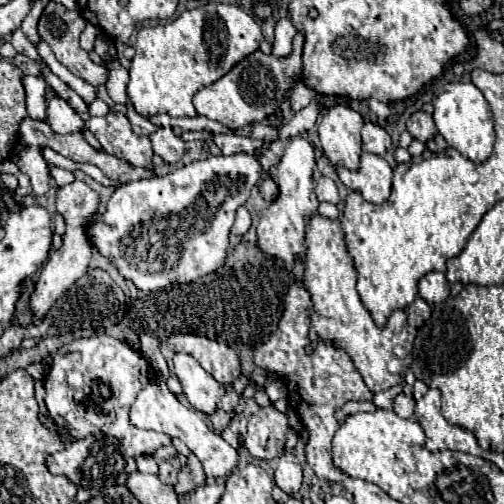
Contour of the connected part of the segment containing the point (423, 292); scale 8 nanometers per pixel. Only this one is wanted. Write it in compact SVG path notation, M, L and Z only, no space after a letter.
M430 272L418 282L420 298L424 298L428 304L438 304L448 298L450 294L450 282L442 272Z

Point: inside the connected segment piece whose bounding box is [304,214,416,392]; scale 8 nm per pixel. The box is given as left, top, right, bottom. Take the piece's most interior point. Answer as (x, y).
(382, 355)

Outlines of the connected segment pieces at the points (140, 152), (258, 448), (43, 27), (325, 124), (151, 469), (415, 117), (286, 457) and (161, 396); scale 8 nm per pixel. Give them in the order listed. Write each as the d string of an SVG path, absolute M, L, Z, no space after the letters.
M110 112L104 118L90 116L86 124L96 124L96 138L112 156L126 156L132 166L152 168L152 144L148 136L136 136L122 112Z
M274 406L260 408L248 420L248 434L244 446L254 458L274 460L276 452L290 452L298 442L294 430L290 430L288 420Z
M50 2L46 8L44 8L44 14L38 22L38 32L40 32L40 38L52 48L52 52L56 54L58 62L64 64L74 76L80 76L94 87L105 84L108 80L108 68L106 62L104 64L96 64L90 60L88 52L80 48L78 44L78 36L80 32L84 30L86 26L86 20L82 18L82 14L78 10L68 10L66 6L62 4L56 4L56 2Z
M336 104L332 106L318 126L320 144L334 168L342 166L348 170L360 168L360 128L362 128L362 116L352 110L350 106Z
M138 456L136 466L138 466L140 472L146 472L146 474L156 474L158 472L158 464L152 456Z
M414 112L408 120L408 132L420 140L420 142L426 142L430 140L432 136L436 136L436 126L434 126L434 120L432 120L432 114L426 114L426 112Z
M282 454L274 464L276 486L286 494L296 494L302 484L302 466L294 454Z
M150 380L138 392L138 396L130 408L130 422L136 428L166 432L172 438L180 438L202 462L206 476L228 476L238 464L238 452L222 436L214 434L214 430L208 428L208 424L194 410L182 406L178 402L178 398L168 390L166 382L162 382L162 380Z

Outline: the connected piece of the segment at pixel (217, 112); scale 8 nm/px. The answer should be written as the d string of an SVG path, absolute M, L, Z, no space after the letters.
M296 34L292 52L288 56L266 56L256 50L238 62L226 76L216 80L214 84L202 88L194 96L194 106L200 116L216 120L228 128L240 128L252 122L260 122L264 116L270 116L284 100L286 92L296 86L302 72L302 44L304 38Z

